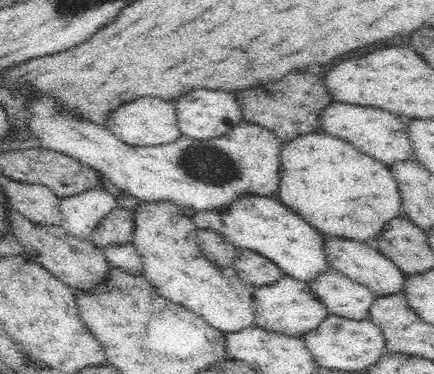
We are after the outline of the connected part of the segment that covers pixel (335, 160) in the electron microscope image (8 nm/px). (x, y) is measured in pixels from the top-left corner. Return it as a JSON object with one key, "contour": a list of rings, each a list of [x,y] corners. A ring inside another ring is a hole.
{"contour":[[[321,132],[297,136],[297,140],[282,142],[281,162],[283,162],[281,164],[283,172],[281,172],[281,184],[276,196],[328,237],[346,238],[374,245],[381,230],[391,220],[404,216],[401,189],[397,180],[393,178],[389,166],[361,152],[346,140],[331,134],[321,134]]]}

